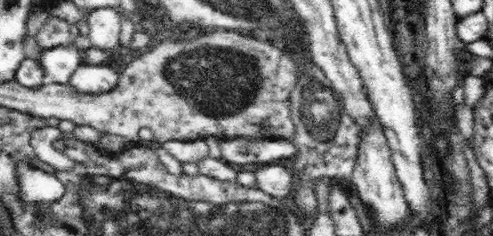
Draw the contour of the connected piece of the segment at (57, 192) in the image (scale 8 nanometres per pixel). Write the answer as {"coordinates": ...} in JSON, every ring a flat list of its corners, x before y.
{"coordinates":[[17,163,16,174,21,203,31,209,49,206,62,199,66,192,63,183,55,175,49,175,30,164]]}

